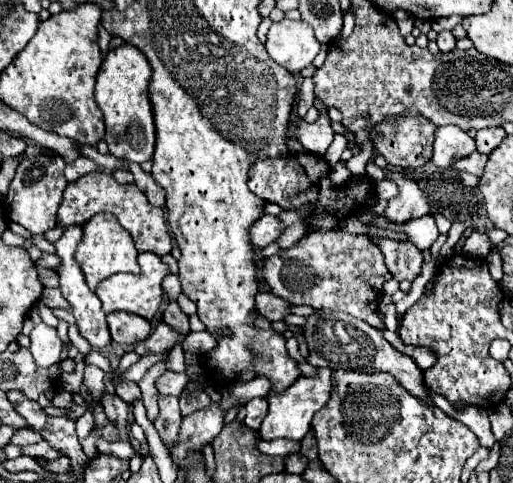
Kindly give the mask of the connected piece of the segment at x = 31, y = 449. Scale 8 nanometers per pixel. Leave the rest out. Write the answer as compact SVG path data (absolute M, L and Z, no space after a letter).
M41 441L37 445L29 445L29 447L23 447L23 455L31 455L31 457L43 457L47 459L47 463L53 463L59 453L55 449L51 449L51 445L47 441Z

